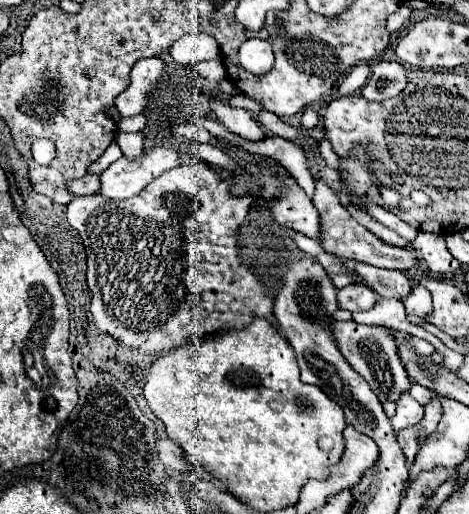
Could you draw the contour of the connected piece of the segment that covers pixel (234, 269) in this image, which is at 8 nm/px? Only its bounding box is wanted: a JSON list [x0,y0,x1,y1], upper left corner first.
[66,161,276,355]

